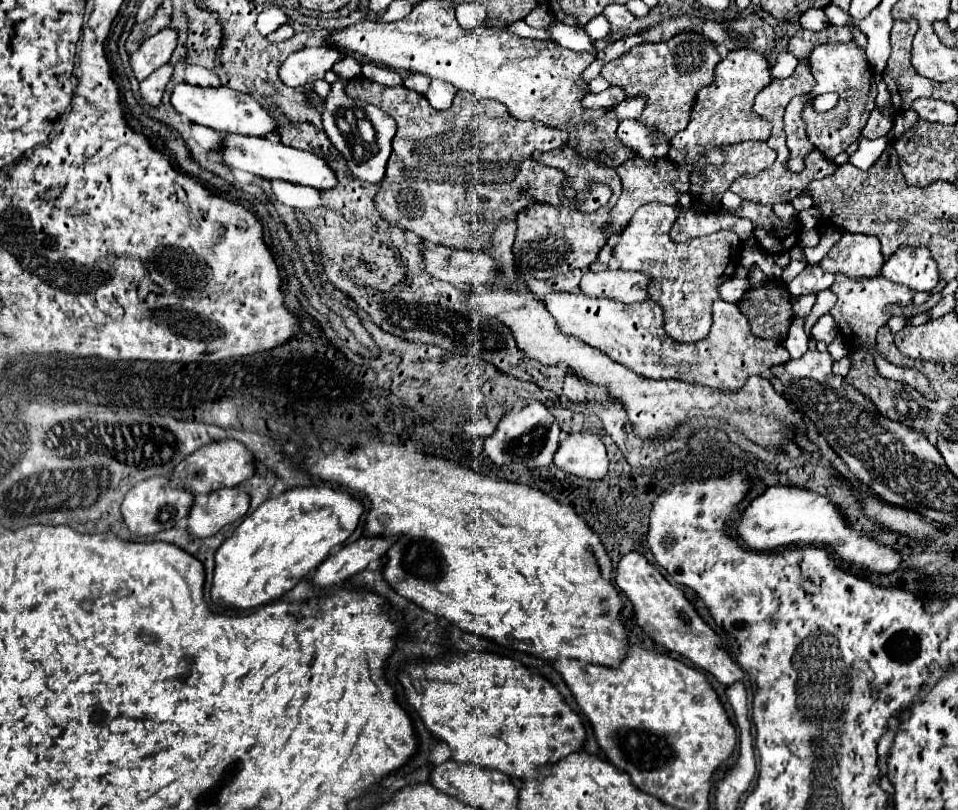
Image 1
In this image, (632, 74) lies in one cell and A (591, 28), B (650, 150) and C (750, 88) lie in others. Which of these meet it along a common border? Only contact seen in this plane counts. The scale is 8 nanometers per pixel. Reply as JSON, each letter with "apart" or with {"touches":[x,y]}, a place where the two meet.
{"A":"apart","B":{"touches":[653,130]},"C":{"touches":[695,100]}}

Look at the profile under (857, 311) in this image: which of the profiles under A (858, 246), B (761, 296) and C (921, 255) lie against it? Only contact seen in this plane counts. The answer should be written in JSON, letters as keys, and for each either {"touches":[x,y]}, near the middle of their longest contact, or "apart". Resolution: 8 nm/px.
{"A":{"touches":[856,277]},"B":"apart","C":{"touches":[897,282]}}

